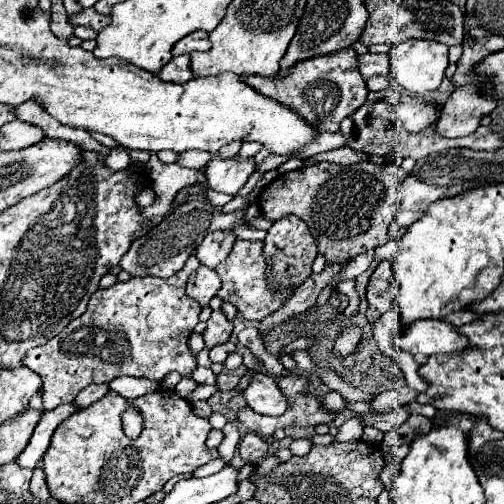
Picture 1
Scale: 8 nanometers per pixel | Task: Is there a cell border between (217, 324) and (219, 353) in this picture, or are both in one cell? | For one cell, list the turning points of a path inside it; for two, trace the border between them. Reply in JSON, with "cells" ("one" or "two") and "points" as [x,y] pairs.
{"cells":"two","points":[[210,350],[216,347],[216,345],[227,343],[230,340]]}

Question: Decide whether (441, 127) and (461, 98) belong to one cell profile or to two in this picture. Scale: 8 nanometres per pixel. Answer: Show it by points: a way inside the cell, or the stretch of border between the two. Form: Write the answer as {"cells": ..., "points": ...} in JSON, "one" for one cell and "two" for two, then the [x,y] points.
{"cells":"one","points":[[453,112]]}

